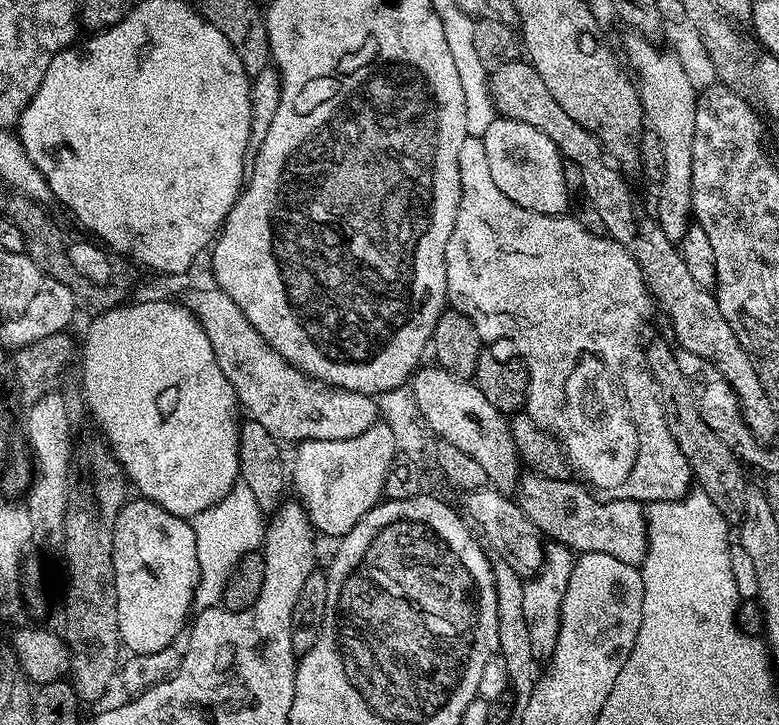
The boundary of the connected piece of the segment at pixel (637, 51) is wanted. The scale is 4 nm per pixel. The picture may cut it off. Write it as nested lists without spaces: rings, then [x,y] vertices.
[[[628,34],[624,40],[624,52],[632,63],[631,71],[638,81],[647,127],[654,134],[658,134],[658,142],[662,142],[662,155],[666,162],[662,169],[662,182],[655,189],[654,218],[662,226],[666,238],[679,242],[684,239],[693,219],[694,110],[698,90],[690,84],[690,79],[686,78],[682,63],[675,54],[668,50],[663,52],[654,45],[656,44],[645,36]]]

